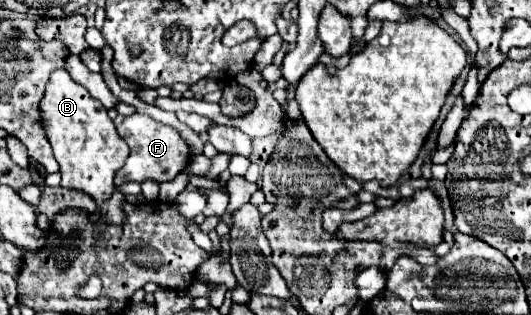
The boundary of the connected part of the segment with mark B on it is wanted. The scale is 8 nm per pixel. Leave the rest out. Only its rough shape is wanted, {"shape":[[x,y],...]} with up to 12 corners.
{"shape":[[61,69],[41,113],[61,187],[103,213],[129,147]]}

